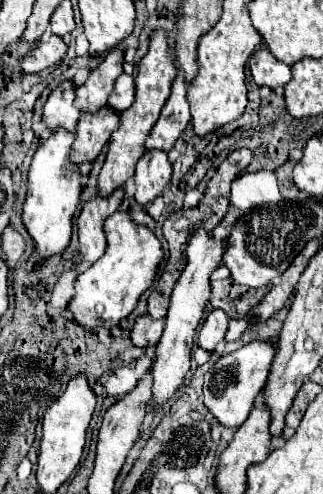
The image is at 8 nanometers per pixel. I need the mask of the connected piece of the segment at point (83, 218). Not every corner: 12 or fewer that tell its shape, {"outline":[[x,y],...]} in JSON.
{"outline":[[94,198],[78,216],[76,264],[96,262],[106,250],[104,220],[124,198]]}

